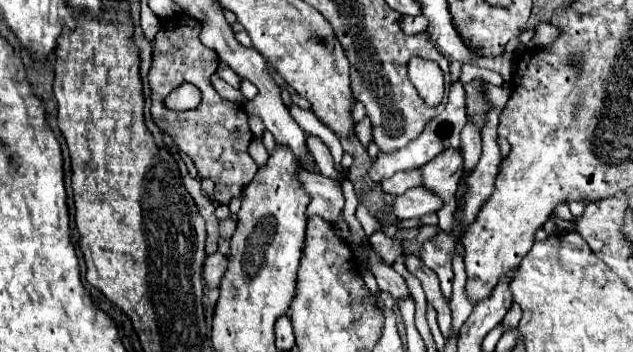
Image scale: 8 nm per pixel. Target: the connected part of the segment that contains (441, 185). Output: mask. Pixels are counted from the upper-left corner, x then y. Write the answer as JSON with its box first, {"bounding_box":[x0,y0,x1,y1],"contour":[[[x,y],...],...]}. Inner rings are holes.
{"bounding_box":[421,149,463,229],"contour":[[[455,149],[441,153],[439,157],[429,161],[421,169],[423,187],[429,189],[431,193],[435,193],[437,197],[441,197],[441,201],[443,201],[443,207],[439,209],[439,227],[443,227],[443,229],[451,229],[451,213],[455,213],[455,205],[457,205],[455,203],[455,191],[457,191],[457,185],[459,185],[459,173],[463,173],[463,157],[461,157],[461,151],[455,153]]]}

